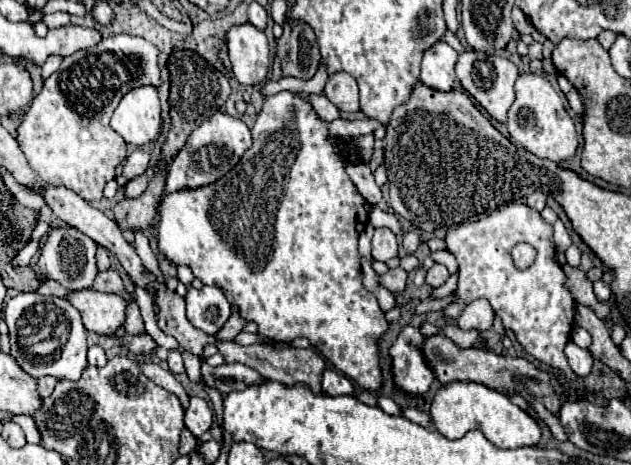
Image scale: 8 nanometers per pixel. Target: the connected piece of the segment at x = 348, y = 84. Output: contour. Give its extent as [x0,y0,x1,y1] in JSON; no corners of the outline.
[324,73,360,113]

